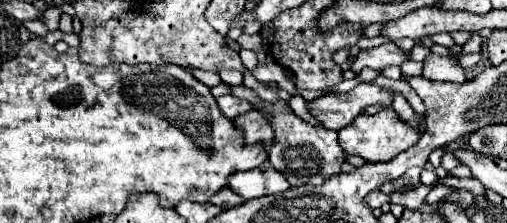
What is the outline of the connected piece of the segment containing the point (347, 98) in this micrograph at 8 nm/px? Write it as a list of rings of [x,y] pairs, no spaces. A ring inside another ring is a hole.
[[[374,82],[358,84],[354,90],[342,94],[332,92],[328,96],[320,96],[312,102],[308,102],[310,112],[330,130],[340,130],[348,126],[366,106],[380,104],[384,108],[390,108],[394,102],[394,90],[382,88]]]

